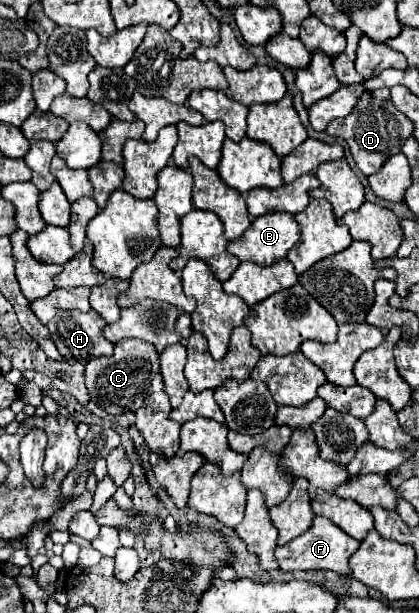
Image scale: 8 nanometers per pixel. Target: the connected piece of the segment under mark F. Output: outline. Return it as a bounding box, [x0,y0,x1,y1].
[276,516,360,576]

